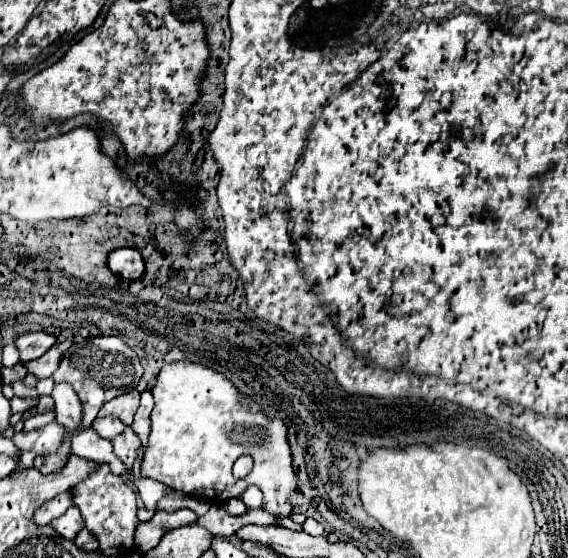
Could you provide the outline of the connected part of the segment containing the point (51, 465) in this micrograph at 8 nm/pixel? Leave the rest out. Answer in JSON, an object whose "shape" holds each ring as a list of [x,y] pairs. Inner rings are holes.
{"shape":[[[66,432],[61,448],[55,454],[47,454],[47,456],[37,456],[33,466],[41,472],[41,474],[51,474],[57,472],[59,468],[63,468],[63,464],[67,462],[71,450],[71,432]]]}

